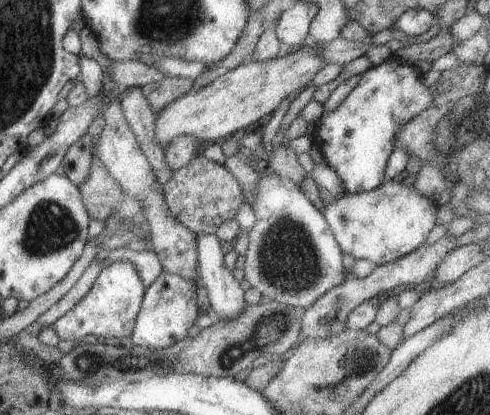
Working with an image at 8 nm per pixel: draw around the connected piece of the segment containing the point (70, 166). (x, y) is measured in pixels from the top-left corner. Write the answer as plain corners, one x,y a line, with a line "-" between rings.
87,133
79,136
63,155
60,173
64,174
75,186
87,178
87,172
94,157
91,140
92,137

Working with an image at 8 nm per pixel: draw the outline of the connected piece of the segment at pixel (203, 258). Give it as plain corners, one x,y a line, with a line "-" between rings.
215,233
196,236
195,240
198,282
207,290
211,316
219,322
233,320
246,305
244,291
232,271
223,266
223,252

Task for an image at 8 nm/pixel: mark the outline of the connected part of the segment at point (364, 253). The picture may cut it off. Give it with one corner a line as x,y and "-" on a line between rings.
385,180
377,188
357,194
341,194
323,208
323,218
339,248
355,260
363,258
373,266
397,260
425,242
435,225
437,204
421,196
413,184

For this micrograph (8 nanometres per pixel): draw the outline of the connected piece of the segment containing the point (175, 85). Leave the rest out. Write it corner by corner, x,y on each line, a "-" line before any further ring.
165,77
159,82
143,85
140,89
156,115
163,110
163,106
187,94
192,89
192,81
181,77

